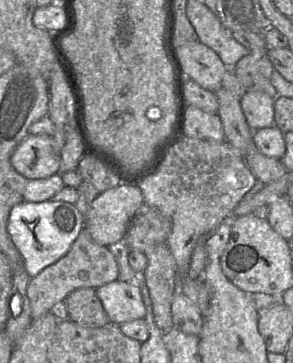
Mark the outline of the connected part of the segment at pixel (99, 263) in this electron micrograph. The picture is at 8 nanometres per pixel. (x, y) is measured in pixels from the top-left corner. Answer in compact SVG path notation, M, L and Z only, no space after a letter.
M84 226L70 250L63 257L30 279L28 297L32 320L50 312L56 303L65 301L67 296L76 289L97 289L104 284L118 280L118 277L119 269L114 254L109 247L97 244Z

